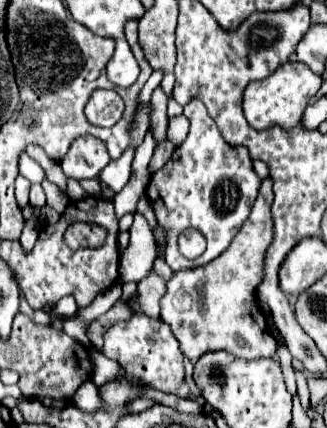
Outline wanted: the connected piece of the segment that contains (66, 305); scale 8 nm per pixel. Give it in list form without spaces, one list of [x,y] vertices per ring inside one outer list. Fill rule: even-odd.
[[[66,295],[66,297],[62,297],[58,303],[55,304],[54,311],[52,315],[50,315],[50,321],[53,322],[57,317],[61,317],[66,315],[74,315],[78,311],[78,305],[76,305],[76,301],[74,301],[74,297],[72,295]]]

